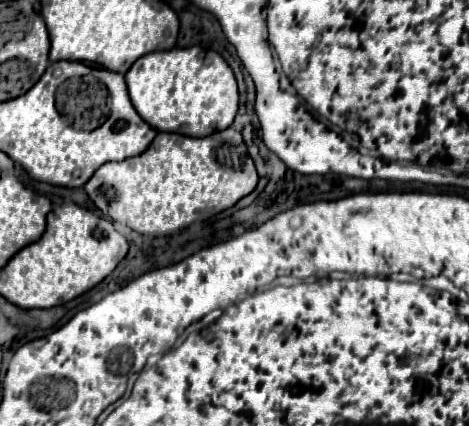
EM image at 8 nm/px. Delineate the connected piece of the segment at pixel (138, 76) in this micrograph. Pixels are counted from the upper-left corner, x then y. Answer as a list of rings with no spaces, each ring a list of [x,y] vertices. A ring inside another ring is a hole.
[[[172,48],[166,52],[154,52],[138,58],[132,68],[124,74],[130,100],[136,112],[158,132],[176,132],[184,136],[210,136],[212,132],[226,130],[238,112],[238,86],[234,72],[224,62],[224,58],[208,48]]]

